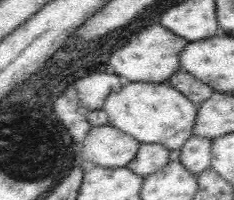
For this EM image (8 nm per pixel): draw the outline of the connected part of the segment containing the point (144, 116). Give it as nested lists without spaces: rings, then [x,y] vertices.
[[[123,82],[119,92],[112,92],[105,99],[102,109],[108,114],[110,126],[139,143],[159,144],[172,151],[193,135],[198,106],[168,82]]]

